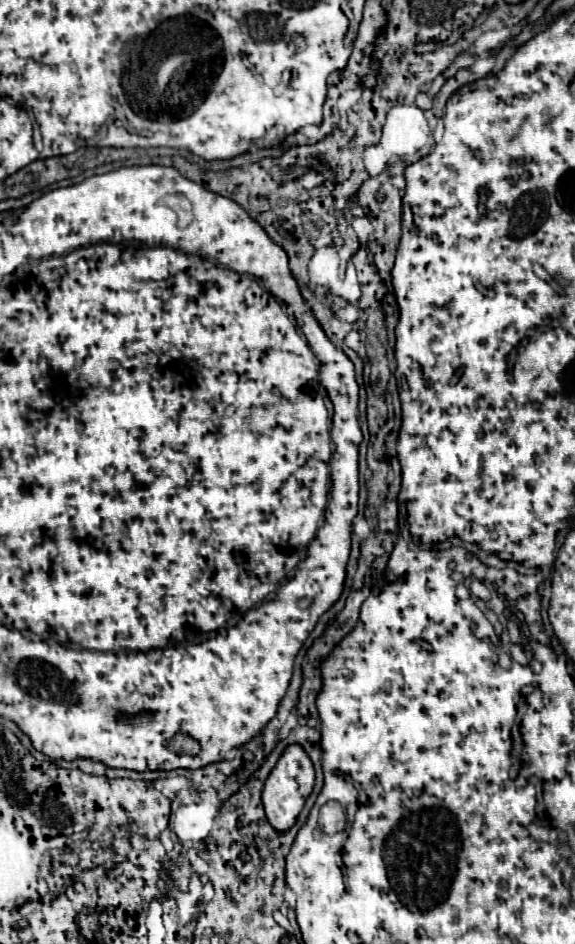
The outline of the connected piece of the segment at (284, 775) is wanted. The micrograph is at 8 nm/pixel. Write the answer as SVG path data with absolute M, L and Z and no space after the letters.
M297 743L287 745L283 755L279 757L277 765L271 769L271 773L265 781L265 787L263 787L265 815L275 829L287 831L295 823L297 815L301 813L301 809L305 805L305 799L311 795L313 783L315 783L315 771L313 771L313 763L311 763L309 755Z

